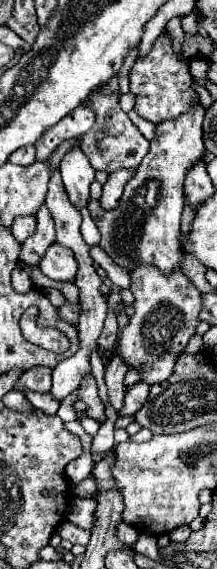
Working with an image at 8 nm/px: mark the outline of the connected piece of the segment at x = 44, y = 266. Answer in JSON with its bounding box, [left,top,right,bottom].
[39,244,77,282]

